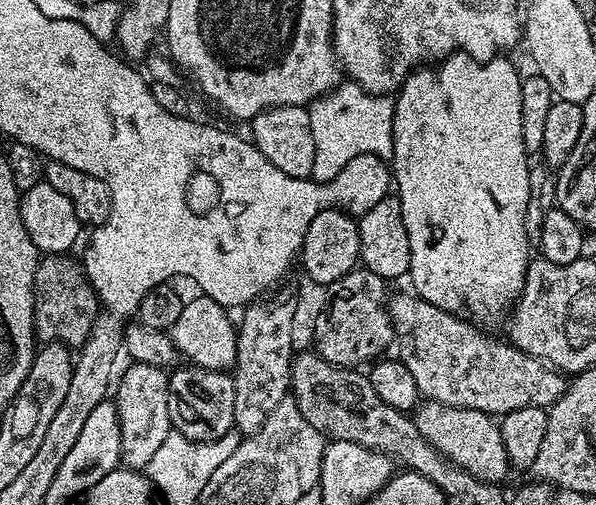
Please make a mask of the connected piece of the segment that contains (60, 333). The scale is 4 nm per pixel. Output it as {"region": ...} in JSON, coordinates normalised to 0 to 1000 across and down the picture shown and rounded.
{"region":[[[116,501],[72,509],[57,549],[57,665],[70,681],[134,689],[166,636],[168,600],[136,517]]]}

